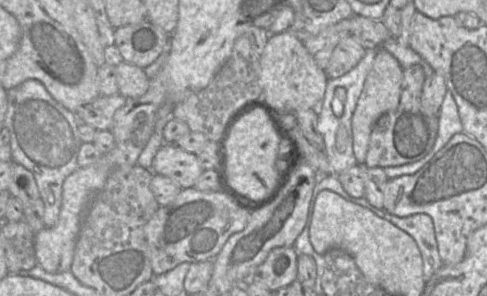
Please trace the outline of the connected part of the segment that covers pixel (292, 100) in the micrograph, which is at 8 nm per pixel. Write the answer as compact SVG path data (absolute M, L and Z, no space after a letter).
M288 31L270 35L260 55L258 78L263 91L262 98L284 112L311 108L320 111L329 80L325 70L316 66L304 42Z

